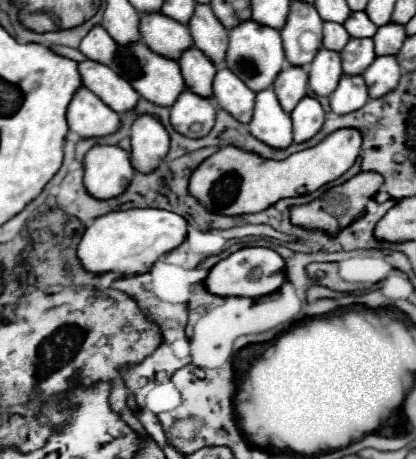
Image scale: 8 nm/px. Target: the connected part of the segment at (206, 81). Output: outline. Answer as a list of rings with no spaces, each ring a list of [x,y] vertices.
[[[197,48],[185,50],[179,60],[179,66],[187,88],[193,88],[197,96],[213,98],[213,76],[217,74],[217,68],[209,58],[205,58],[201,50]]]

